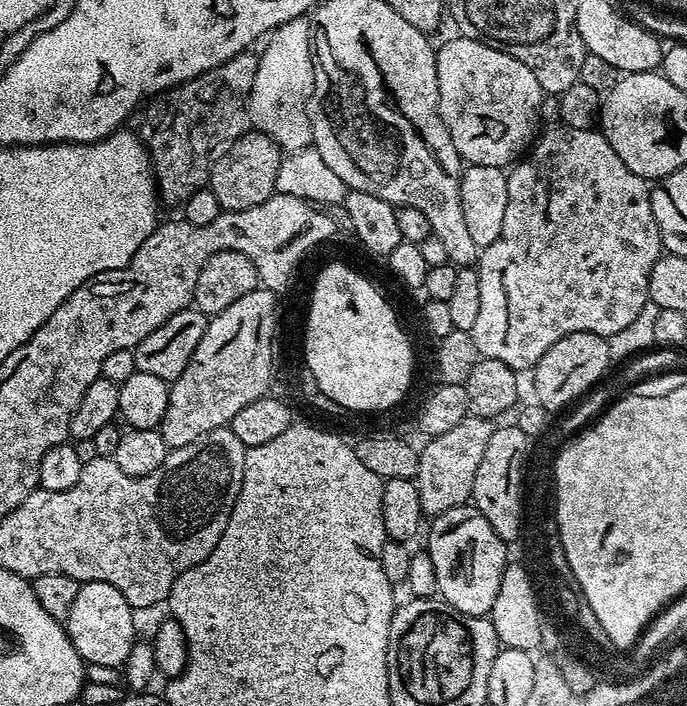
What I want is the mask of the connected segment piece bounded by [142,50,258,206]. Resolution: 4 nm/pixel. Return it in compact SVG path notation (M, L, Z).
M255 51L239 52L234 58L222 62L222 66L214 66L198 78L187 80L169 88L166 95L159 101L160 108L152 108L145 114L142 139L152 157L152 171L156 177L156 187L161 201L168 204L183 205L199 188L208 183L208 175L212 173L214 162L234 146L238 137L250 128L250 112L248 99L254 86L254 74L258 74L258 56Z

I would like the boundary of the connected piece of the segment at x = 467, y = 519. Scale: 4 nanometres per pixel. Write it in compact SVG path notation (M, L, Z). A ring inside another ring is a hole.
M471 503L446 510L431 524L426 551L430 562L434 562L434 574L438 574L439 599L467 616L487 617L494 606L494 598L498 598L504 567L510 562L509 545Z

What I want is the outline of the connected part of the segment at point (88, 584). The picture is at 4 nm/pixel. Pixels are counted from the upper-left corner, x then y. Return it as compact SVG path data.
M86 580L81 583L78 598L74 598L74 606L63 626L85 665L119 669L128 663L130 650L138 643L136 620L132 616L135 616L134 610L130 602L122 598L122 590L114 590L110 582Z

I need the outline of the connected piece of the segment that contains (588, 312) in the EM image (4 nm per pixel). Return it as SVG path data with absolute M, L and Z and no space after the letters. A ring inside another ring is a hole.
M557 126L557 128L550 129L544 137L542 136L531 145L527 155L517 159L511 165L508 172L506 218L502 218L502 234L498 234L498 238L493 244L489 248L483 249L478 256L482 303L478 309L480 317L474 321L471 331L474 346L478 346L483 359L506 362L506 366L510 366L518 374L523 373L523 368L525 370L535 368L536 363L542 358L542 354L546 354L546 350L550 350L550 346L554 346L554 342L558 342L558 338L566 338L566 334L589 332L607 338L618 334L618 330L623 330L642 311L642 306L650 303L648 298L650 270L654 270L654 262L658 262L658 258L662 254L658 222L654 222L652 190L649 181L634 174L634 170L630 170L626 166L626 162L622 162L622 158L618 158L618 154L614 154L614 146L610 146L603 131L574 130Z

